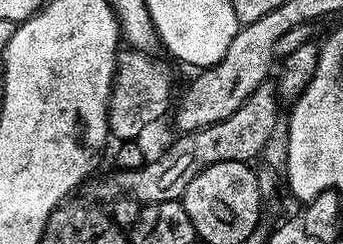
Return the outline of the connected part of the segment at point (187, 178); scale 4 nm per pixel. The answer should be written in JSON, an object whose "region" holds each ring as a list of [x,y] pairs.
{"region":[[[269,81],[263,82],[247,97],[247,101],[243,101],[239,109],[235,109],[231,117],[207,127],[184,132],[181,134],[183,136],[159,157],[146,160],[146,163],[139,167],[114,170],[115,173],[103,176],[94,185],[93,191],[106,201],[128,195],[143,205],[180,200],[187,185],[203,168],[221,160],[250,162],[259,154],[277,127],[277,103],[279,104],[279,96],[276,86]]]}

